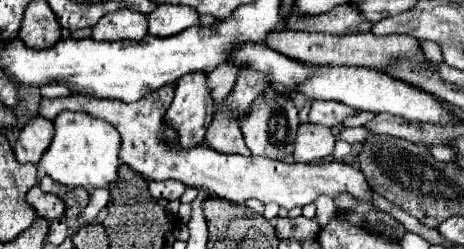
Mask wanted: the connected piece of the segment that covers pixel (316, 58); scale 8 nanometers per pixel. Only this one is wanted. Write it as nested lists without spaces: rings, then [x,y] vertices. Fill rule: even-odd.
[[[274,31],[268,39],[268,47],[306,65],[356,65],[356,67],[372,67],[382,71],[392,59],[406,57],[412,61],[426,61],[424,53],[418,49],[418,41],[406,35],[394,37],[374,37],[374,33],[346,33],[340,37],[324,35],[324,33],[294,33],[294,31]]]

